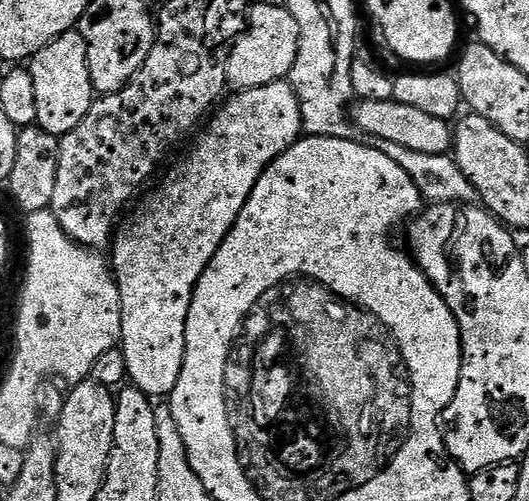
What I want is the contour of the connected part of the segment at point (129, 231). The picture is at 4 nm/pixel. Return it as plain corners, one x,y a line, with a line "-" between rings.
290,83
245,88
231,95
218,105
217,111
210,117
211,125
202,129
203,137
180,166
179,173
169,177
163,189
153,193
132,214
128,224
118,225
109,248
111,271
121,294
121,347
126,352
128,379
134,387
152,398
168,397
180,378
191,295
201,274
237,222
263,171
278,156
289,151
303,132
301,106

